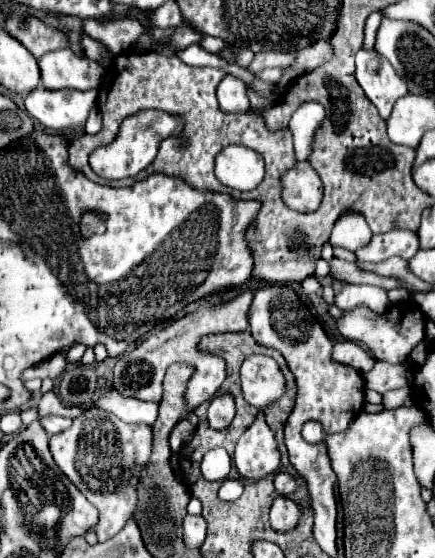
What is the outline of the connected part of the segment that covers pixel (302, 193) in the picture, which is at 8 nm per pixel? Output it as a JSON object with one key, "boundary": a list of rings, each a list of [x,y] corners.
{"boundary":[[[296,162],[282,174],[282,200],[298,212],[314,212],[322,202],[322,180],[308,162]]]}

